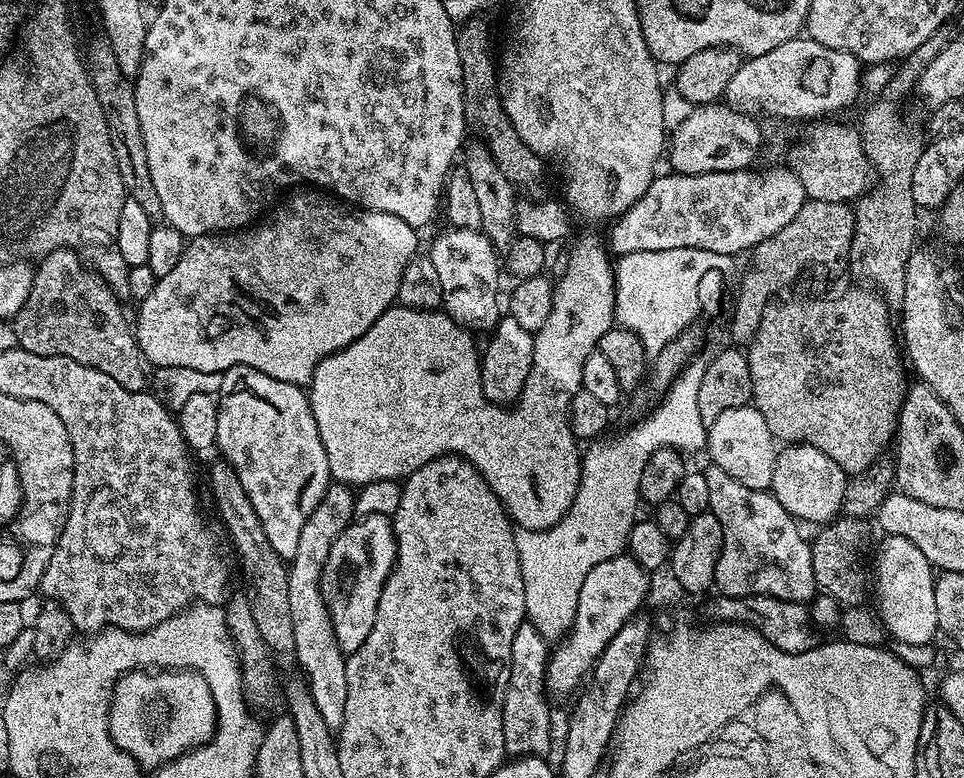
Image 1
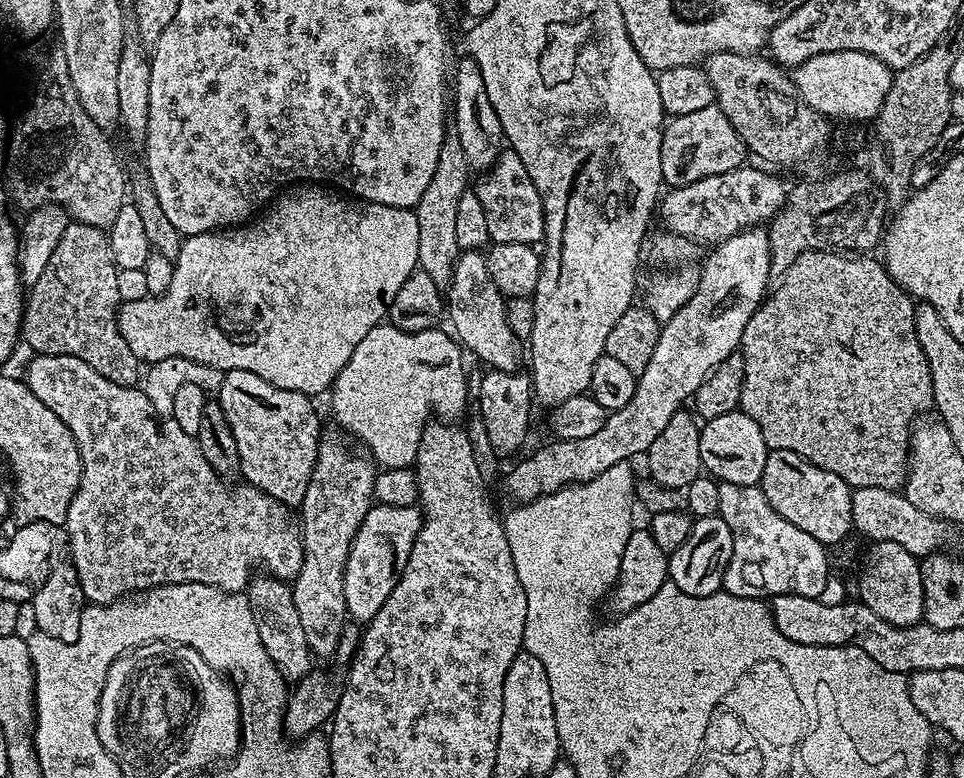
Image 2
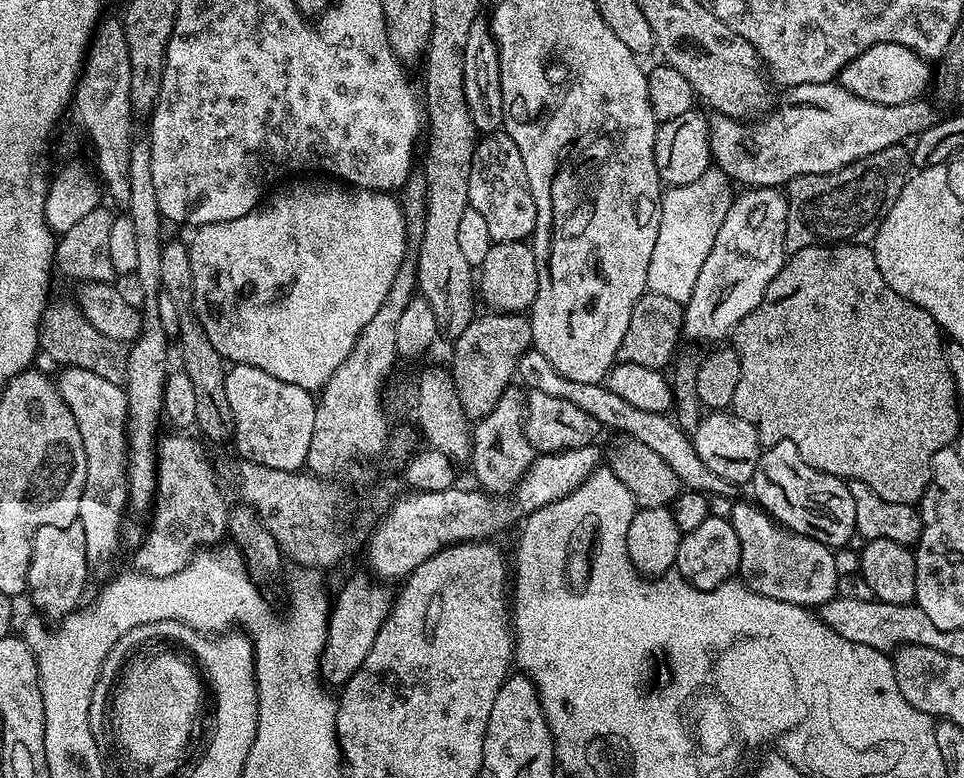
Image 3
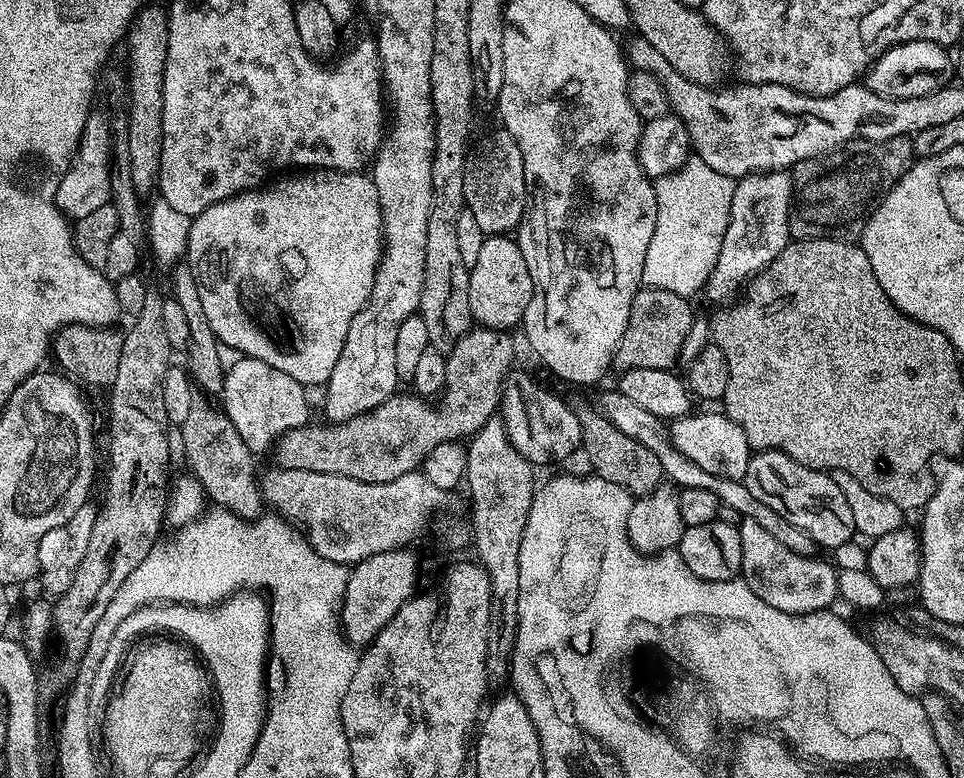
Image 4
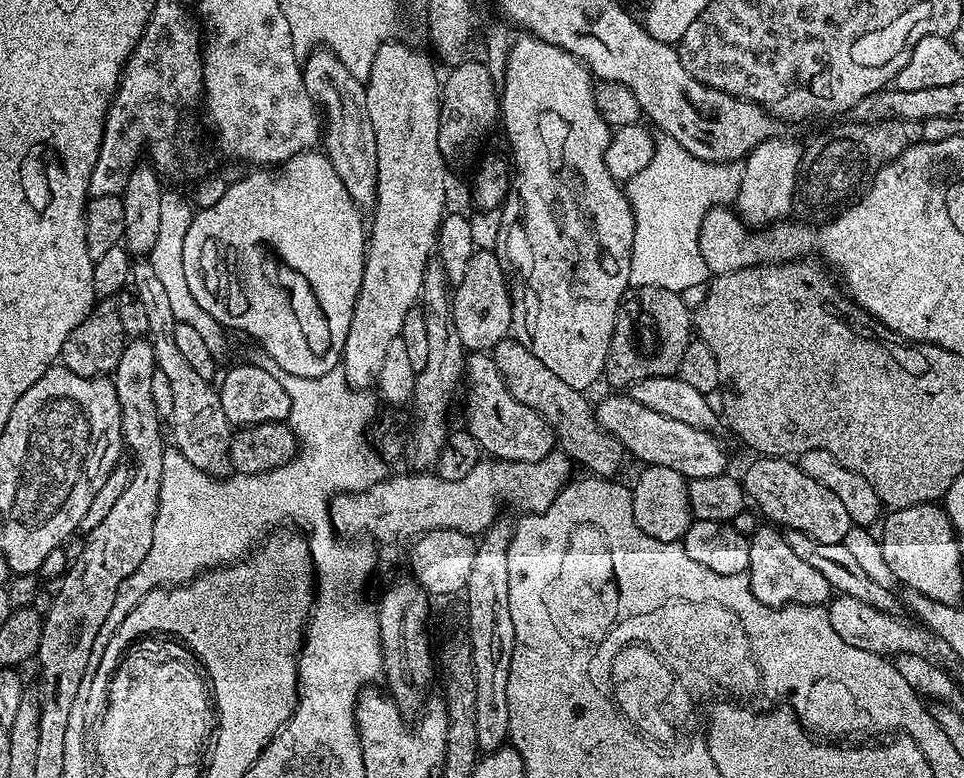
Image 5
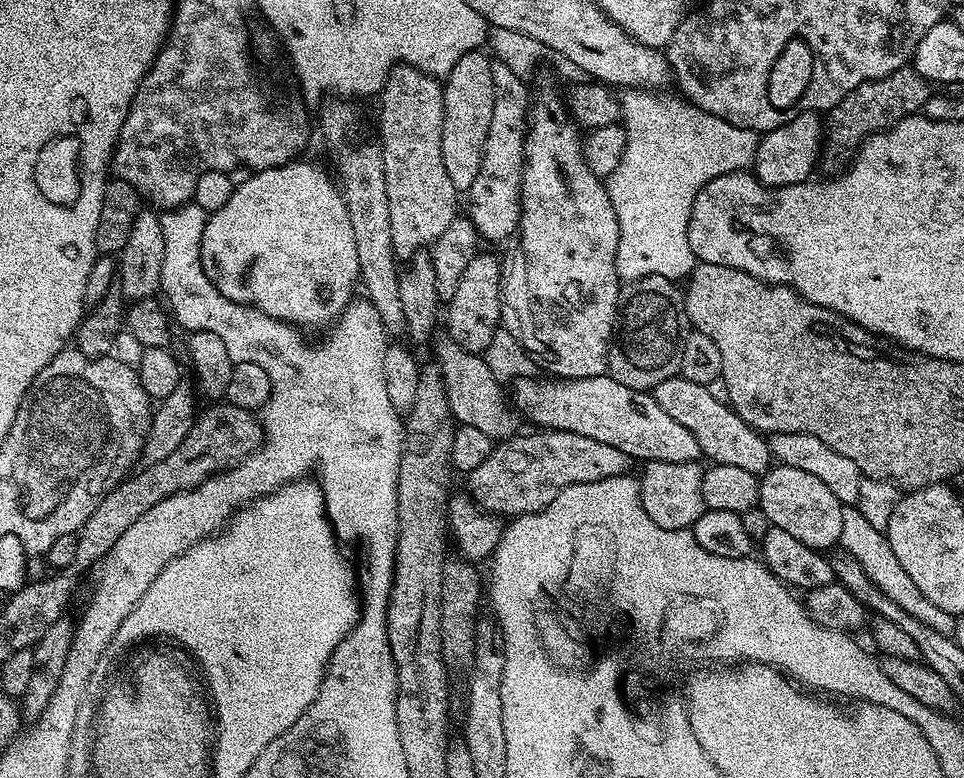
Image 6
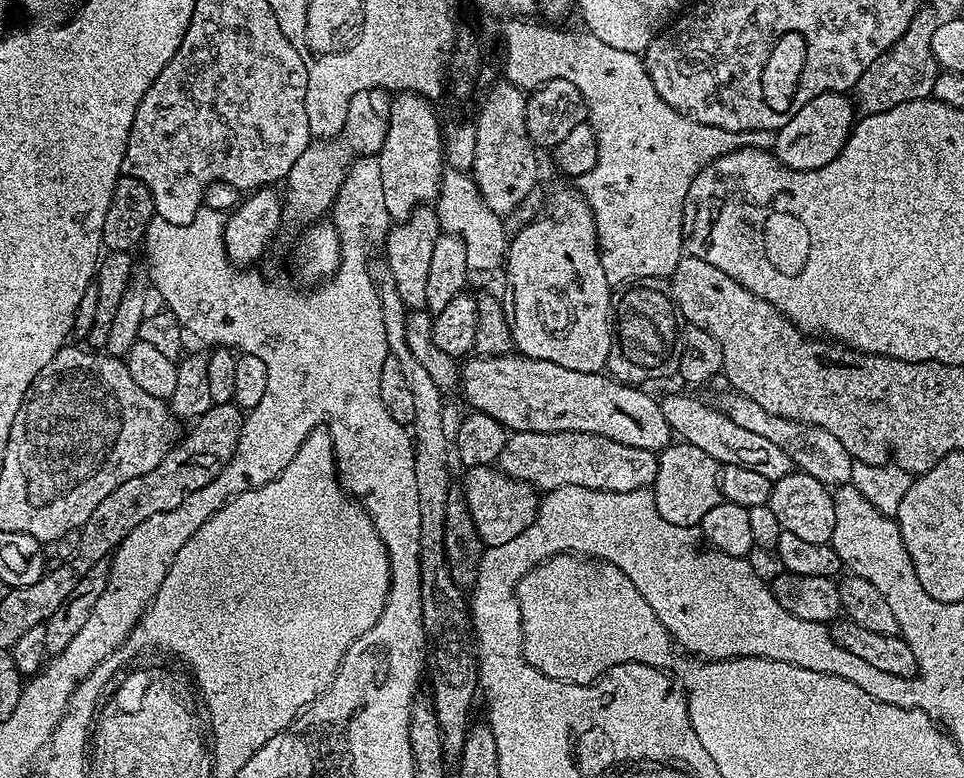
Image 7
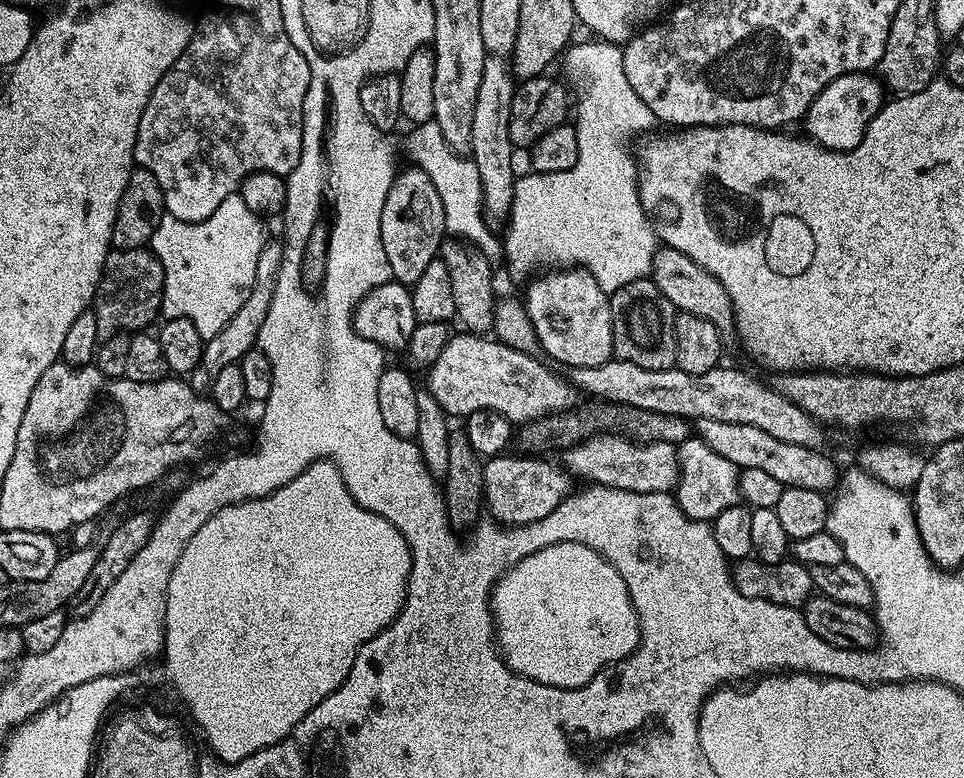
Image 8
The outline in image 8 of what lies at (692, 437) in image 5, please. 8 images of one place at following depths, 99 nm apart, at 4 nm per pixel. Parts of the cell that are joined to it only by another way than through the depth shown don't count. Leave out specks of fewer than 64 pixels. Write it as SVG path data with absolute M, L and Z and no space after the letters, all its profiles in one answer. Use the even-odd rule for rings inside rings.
M467 330L461 333L461 336L449 335L441 354L426 372L426 389L449 417L467 418L471 412L500 412L512 425L523 426L531 420L549 416L554 412L567 412L577 407L578 390L571 379L560 380L559 374L555 372L557 369L547 368L543 359L535 360L537 357L533 353L514 350L501 340L489 338L484 334L473 334Z

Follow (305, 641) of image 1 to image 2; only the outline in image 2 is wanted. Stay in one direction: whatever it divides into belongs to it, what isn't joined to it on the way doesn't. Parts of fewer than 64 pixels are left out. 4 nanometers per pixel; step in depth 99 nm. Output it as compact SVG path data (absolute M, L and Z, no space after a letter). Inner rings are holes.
M328 431L321 435L312 481L310 486L306 486L304 502L298 508L304 557L300 573L291 581L291 585L302 631L306 633L308 647L316 658L335 657L336 647L344 634L348 616L344 593L346 558L358 534L358 526L362 526L362 518L366 518L373 506L376 485L377 469L373 461L367 455L359 456L358 453L351 452L344 445L345 437L340 436Z

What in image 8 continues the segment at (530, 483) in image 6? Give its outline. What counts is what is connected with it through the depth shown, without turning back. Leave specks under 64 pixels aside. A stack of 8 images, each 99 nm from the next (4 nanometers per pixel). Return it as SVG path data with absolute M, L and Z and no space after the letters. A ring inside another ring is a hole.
M601 432L563 449L562 456L563 467L573 477L581 476L589 485L602 488L671 493L680 477L680 453L670 442L638 444L623 434Z

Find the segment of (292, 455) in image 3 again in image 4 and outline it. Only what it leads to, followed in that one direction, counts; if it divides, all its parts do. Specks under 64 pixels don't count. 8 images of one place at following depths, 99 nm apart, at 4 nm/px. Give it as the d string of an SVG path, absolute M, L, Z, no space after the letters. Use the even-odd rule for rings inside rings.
M241 355L233 364L227 365L224 373L224 391L222 393L222 411L228 416L239 437L250 452L265 452L284 432L309 423L308 396L305 385L299 384L290 374L274 370L267 362L258 362L258 358Z

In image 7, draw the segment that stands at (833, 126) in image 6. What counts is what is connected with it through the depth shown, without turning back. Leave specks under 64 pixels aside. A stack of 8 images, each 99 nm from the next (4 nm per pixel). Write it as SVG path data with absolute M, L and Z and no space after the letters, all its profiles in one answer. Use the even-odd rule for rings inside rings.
M928 6L921 8L910 22L910 26L906 26L902 38L898 38L898 42L894 42L894 46L881 54L877 60L870 62L862 78L858 78L854 100L861 113L888 112L902 102L915 100L924 102L931 97L934 82L942 69L937 64L932 49L938 16L935 16L930 8Z

